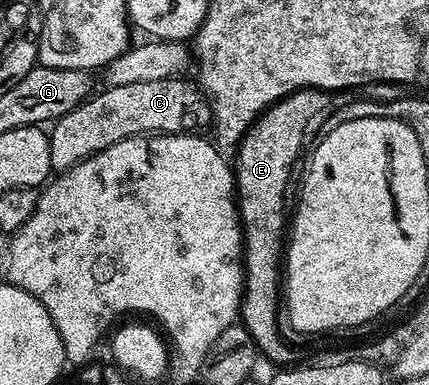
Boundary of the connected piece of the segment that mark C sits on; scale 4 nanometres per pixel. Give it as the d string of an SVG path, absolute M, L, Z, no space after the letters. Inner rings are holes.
M184 79L134 81L134 85L97 90L73 111L51 124L48 140L53 172L66 172L102 149L141 133L179 135L203 132L203 127L207 128L212 121L212 104L195 82L187 83Z

